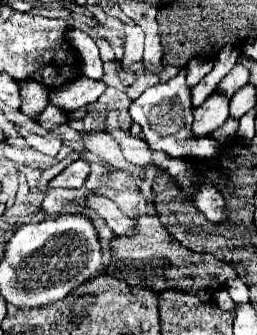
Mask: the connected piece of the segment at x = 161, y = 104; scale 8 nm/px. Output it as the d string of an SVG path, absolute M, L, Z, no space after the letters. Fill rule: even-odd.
M186 67L161 85L153 85L139 99L135 99L129 107L129 113L135 123L143 127L143 139L155 151L165 151L169 157L193 157L193 159L213 159L221 153L221 141L209 137L195 137L191 133L191 99L186 83Z

